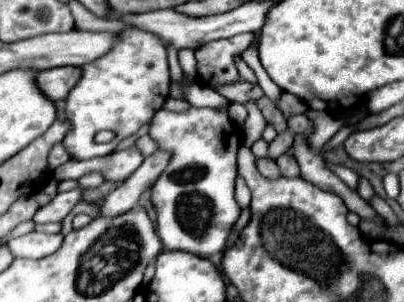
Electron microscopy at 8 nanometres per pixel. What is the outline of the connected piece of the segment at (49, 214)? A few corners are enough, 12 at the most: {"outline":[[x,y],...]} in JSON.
{"outline":[[81,188],[57,194],[35,212],[35,224],[61,222],[79,200]]}

